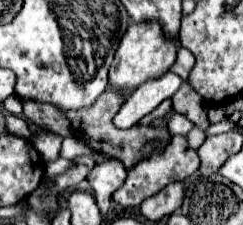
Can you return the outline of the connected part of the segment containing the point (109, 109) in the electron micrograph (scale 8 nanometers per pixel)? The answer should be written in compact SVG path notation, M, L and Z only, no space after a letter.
M107 90L105 94L101 94L101 98L97 98L97 102L85 110L71 110L67 114L67 118L73 122L73 128L75 128L75 134L85 140L93 150L99 150L99 152L105 152L107 156L111 158L117 158L125 164L125 168L137 164L139 160L143 160L141 156L141 150L145 146L147 140L159 140L161 142L161 148L157 152L163 150L169 134L165 128L149 128L149 126L133 126L129 130L119 130L111 124L113 116L117 114L117 110L121 108L121 104L125 102L123 94L113 94L113 90Z

